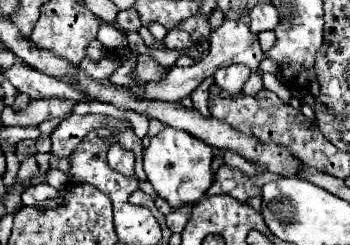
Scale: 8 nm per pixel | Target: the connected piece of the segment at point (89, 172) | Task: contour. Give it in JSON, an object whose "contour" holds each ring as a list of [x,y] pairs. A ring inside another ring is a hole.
{"contour":[[[96,127],[96,131],[90,131],[76,147],[76,151],[72,151],[70,155],[70,183],[92,183],[94,187],[98,187],[102,193],[106,193],[112,201],[128,201],[130,193],[136,191],[142,183],[142,179],[138,181],[136,177],[126,177],[120,175],[118,171],[112,171],[108,167],[106,161],[106,153],[108,147],[112,147],[112,143],[120,143],[124,149],[130,149],[136,157],[142,153],[142,139],[134,135],[132,129],[120,129],[120,131],[112,131],[110,127]]]}

